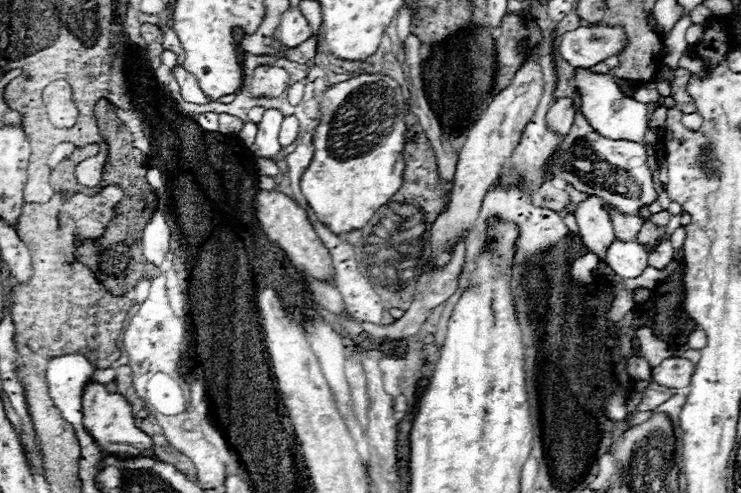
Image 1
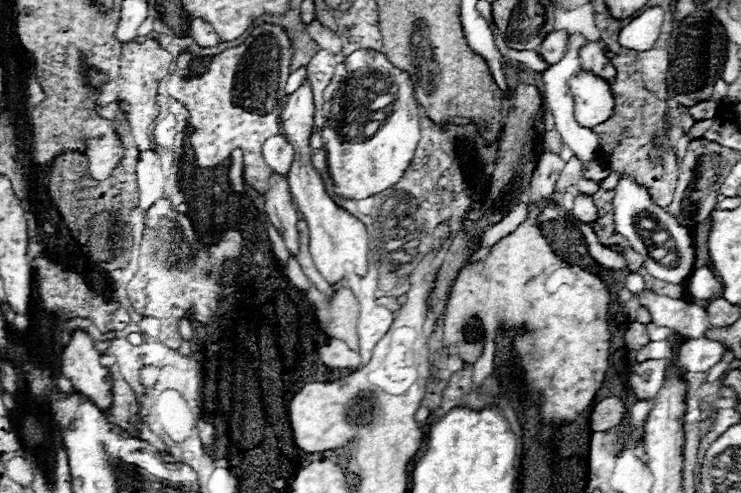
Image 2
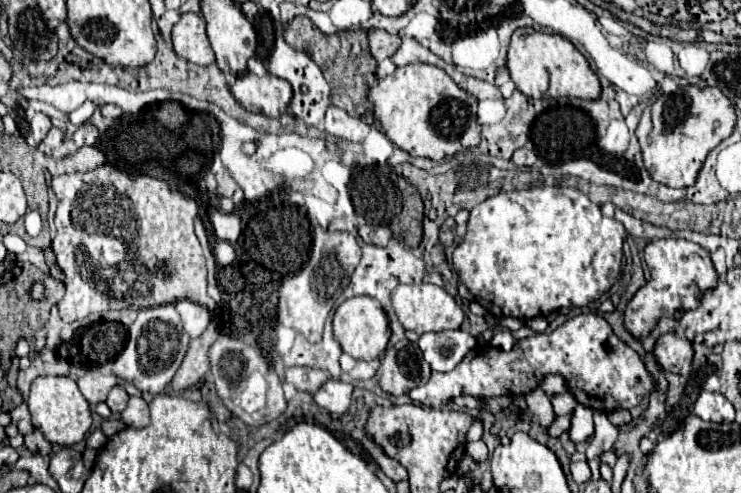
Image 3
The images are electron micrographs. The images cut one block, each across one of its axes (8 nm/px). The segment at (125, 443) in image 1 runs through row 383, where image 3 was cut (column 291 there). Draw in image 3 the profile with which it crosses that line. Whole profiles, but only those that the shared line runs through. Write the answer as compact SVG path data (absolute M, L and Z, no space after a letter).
M254 72L240 74L234 84L230 84L230 92L248 112L272 118L286 112L292 98L292 86L286 80L272 74L256 76Z

